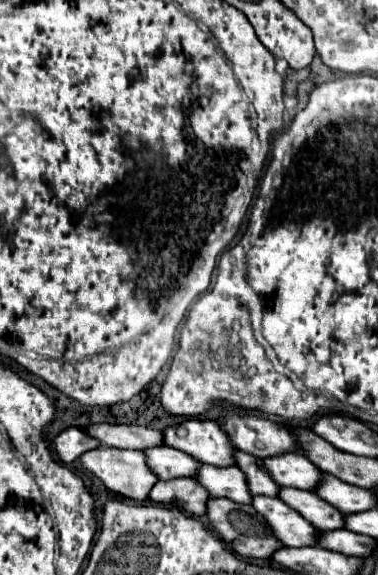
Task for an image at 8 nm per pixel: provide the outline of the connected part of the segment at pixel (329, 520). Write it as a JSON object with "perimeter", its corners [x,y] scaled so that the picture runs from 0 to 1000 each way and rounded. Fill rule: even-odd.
{"perimeter":[[[738,850],[738,861],[749,875],[759,875],[770,885],[786,885],[786,892],[802,896],[817,910],[839,913],[844,923],[876,923],[907,917],[907,892],[870,878],[865,871],[828,861],[828,854],[796,854],[796,850]]]}

